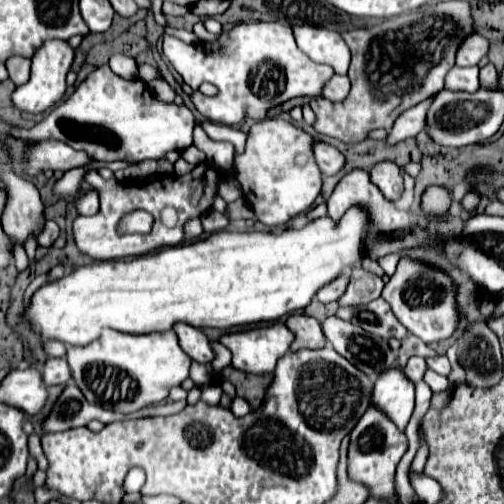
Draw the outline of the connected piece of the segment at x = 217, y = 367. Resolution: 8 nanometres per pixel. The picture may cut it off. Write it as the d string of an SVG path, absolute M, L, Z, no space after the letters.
M218 341L211 342L211 345L216 355L212 361L212 367L216 373L220 373L226 366L231 364L232 355L231 352Z

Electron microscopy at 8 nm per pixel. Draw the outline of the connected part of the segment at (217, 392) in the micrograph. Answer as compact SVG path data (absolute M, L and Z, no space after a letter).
M212 384L212 386L206 386L202 390L200 400L206 402L206 404L218 404L220 402L220 396L222 396L222 388L218 384Z

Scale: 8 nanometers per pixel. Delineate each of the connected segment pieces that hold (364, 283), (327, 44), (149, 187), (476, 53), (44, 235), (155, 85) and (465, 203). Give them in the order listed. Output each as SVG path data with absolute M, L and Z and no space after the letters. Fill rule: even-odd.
M356 268L352 272L348 290L342 294L338 300L340 306L358 306L358 304L368 304L370 300L376 300L384 288L382 278L378 278L372 272L366 272L362 268Z
M300 24L293 26L298 48L318 64L328 64L336 74L346 74L350 66L350 50L340 38L340 32L320 26Z
M198 164L190 174L186 176L158 176L150 182L138 182L138 184L124 184L116 178L104 180L96 168L88 168L84 172L84 182L88 182L94 190L100 192L100 212L96 216L76 216L72 222L72 234L76 248L90 256L92 260L116 260L126 256L142 256L152 250L164 248L164 246L176 246L184 240L184 222L188 218L198 218L202 212L206 212L212 206L214 194L218 192L220 172L216 168L210 168L208 164ZM136 208L144 208L154 216L154 228L150 234L118 234L116 226L120 218Z
M468 34L456 54L456 66L476 66L488 52L488 40L480 34Z
M46 220L46 222L44 222L44 230L40 230L40 238L38 238L38 242L40 242L42 246L48 248L48 246L58 238L58 234L60 234L58 224L56 224L54 220Z
M158 76L156 80L152 80L148 86L150 86L150 92L152 92L158 100L174 102L174 90L170 88L170 84L168 84L162 76Z
M470 190L470 192L466 192L458 202L460 202L460 206L462 206L466 212L472 212L472 210L476 210L476 206L480 204L480 194L474 192L474 190Z

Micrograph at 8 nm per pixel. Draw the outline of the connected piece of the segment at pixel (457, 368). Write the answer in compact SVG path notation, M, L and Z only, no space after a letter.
M478 322L474 326L468 328L468 332L458 338L446 352L448 360L450 360L450 374L448 374L448 388L442 392L434 392L432 396L432 408L444 408L448 406L450 398L452 398L452 390L456 390L458 384L468 384L472 388L492 388L500 382L502 378L502 354L500 354L500 344L498 344L498 336L484 324Z

